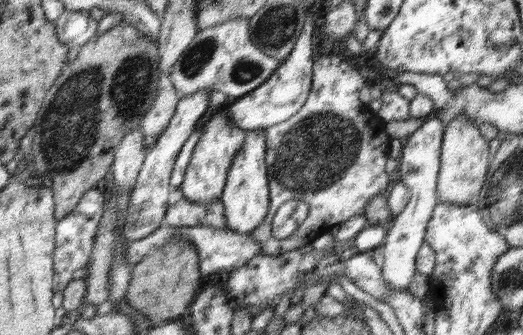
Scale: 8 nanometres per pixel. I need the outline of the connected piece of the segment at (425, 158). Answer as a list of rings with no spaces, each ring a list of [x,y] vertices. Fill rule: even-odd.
[[[425,118],[422,126],[403,141],[398,159],[400,180],[410,189],[411,197],[404,210],[392,217],[388,232],[380,246],[383,256],[383,278],[386,286],[404,292],[418,273],[415,268],[417,252],[425,241],[428,221],[437,205],[437,174],[441,163],[441,142],[445,126],[438,118]]]

